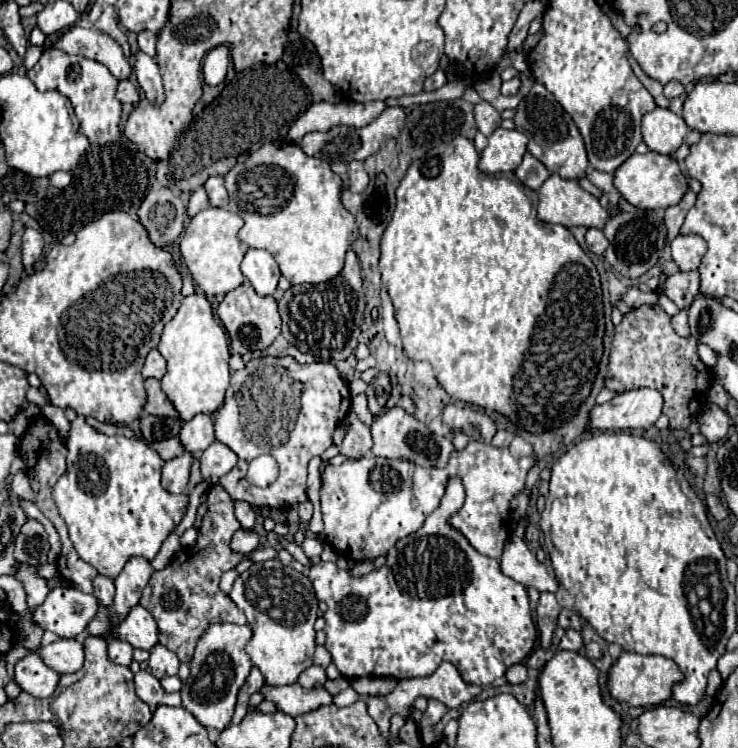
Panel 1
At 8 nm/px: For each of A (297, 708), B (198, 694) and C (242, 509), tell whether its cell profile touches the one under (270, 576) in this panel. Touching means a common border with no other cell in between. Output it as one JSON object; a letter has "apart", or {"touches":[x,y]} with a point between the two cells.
{"A":{"touches":[279,684]},"B":{"touches":[247,642]},"C":"apart"}

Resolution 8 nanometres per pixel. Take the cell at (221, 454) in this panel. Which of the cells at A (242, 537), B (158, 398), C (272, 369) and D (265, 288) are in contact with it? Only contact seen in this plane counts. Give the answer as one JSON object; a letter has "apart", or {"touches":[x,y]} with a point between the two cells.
{"A":"apart","B":"apart","C":{"touches":[234,452]},"D":"apart"}

